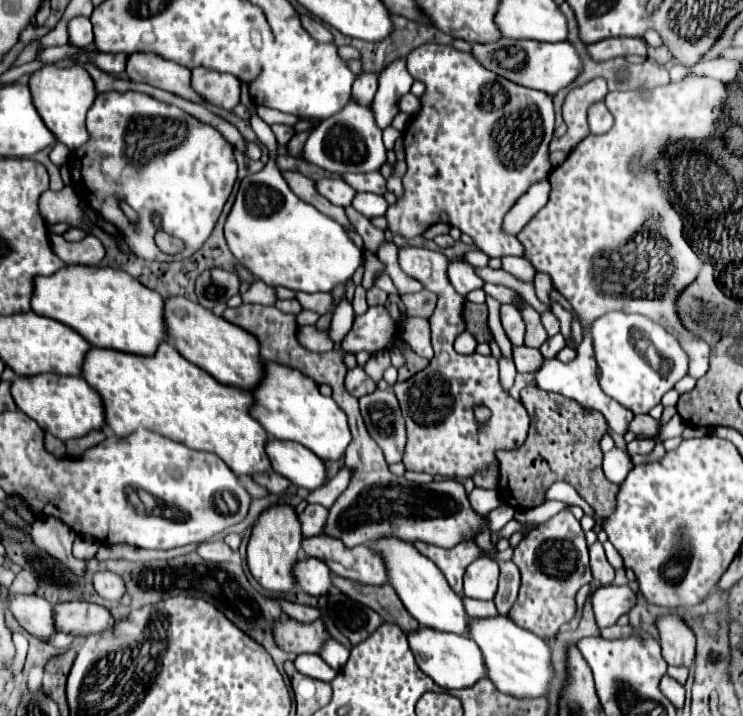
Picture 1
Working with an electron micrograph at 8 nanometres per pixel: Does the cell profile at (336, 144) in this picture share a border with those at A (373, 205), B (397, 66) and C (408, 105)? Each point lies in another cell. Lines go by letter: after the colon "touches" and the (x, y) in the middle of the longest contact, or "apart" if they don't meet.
A: apart
B: touches (374, 117)
C: apart

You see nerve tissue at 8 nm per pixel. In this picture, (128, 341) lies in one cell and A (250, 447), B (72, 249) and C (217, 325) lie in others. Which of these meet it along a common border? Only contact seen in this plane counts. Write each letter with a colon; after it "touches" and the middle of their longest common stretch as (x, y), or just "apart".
A: touches (130, 352)
B: touches (82, 264)
C: touches (163, 320)

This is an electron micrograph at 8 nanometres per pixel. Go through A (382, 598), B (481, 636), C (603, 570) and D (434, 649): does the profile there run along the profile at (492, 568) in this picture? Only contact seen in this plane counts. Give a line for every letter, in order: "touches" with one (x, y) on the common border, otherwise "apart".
A: apart
B: apart
C: apart
D: apart

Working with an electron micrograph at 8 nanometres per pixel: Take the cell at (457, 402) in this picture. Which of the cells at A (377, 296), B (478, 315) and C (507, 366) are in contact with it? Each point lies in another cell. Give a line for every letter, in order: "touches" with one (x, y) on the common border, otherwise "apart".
A: apart
B: touches (463, 316)
C: touches (499, 380)

